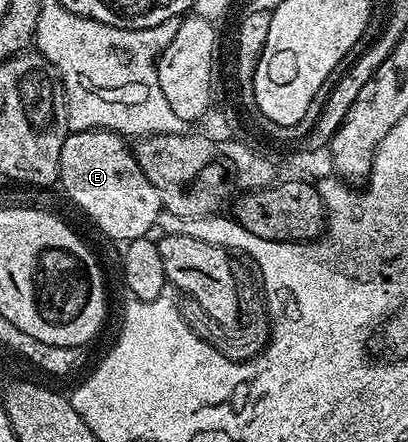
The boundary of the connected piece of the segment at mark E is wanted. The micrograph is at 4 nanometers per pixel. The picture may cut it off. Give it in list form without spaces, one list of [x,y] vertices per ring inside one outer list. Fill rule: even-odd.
[[[75,130],[66,135],[64,148],[60,148],[60,172],[58,182],[66,189],[66,194],[111,238],[125,244],[137,238],[147,237],[157,224],[157,216],[163,211],[162,194],[144,176],[136,160],[133,149],[123,135],[113,130]]]

